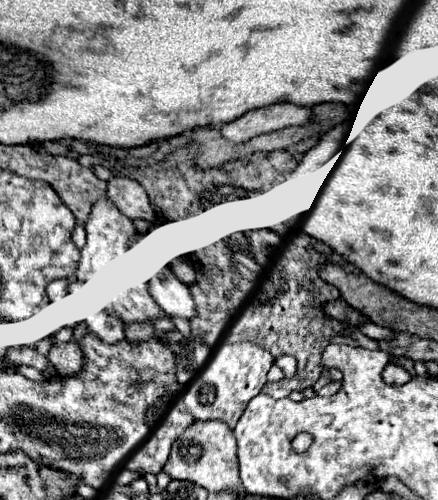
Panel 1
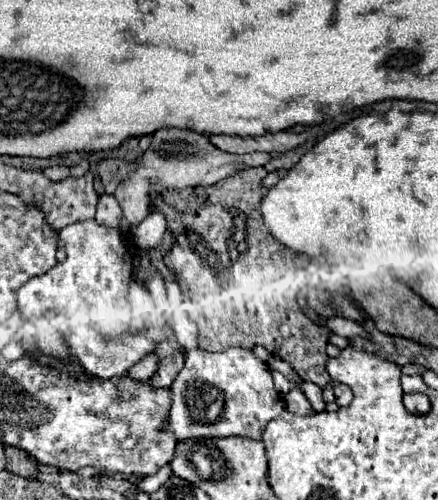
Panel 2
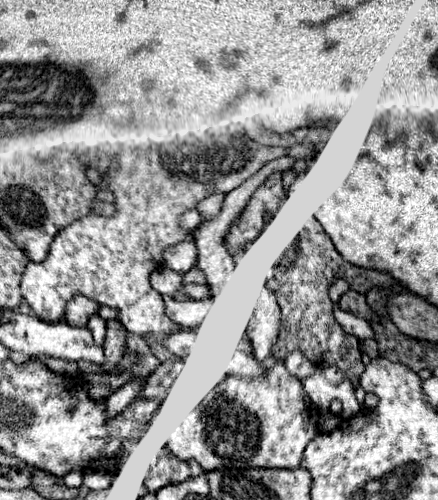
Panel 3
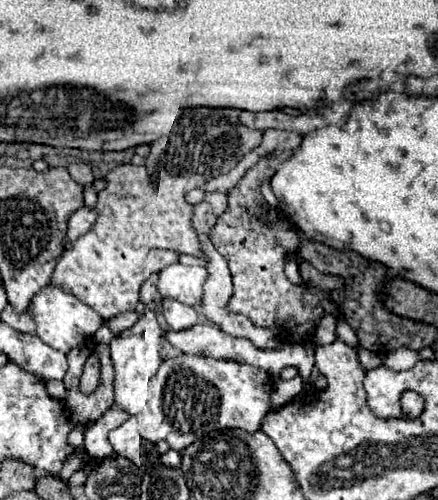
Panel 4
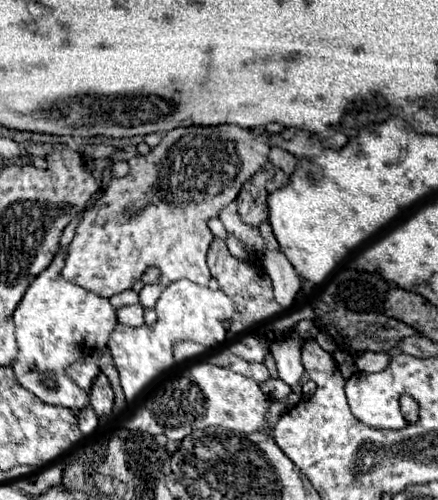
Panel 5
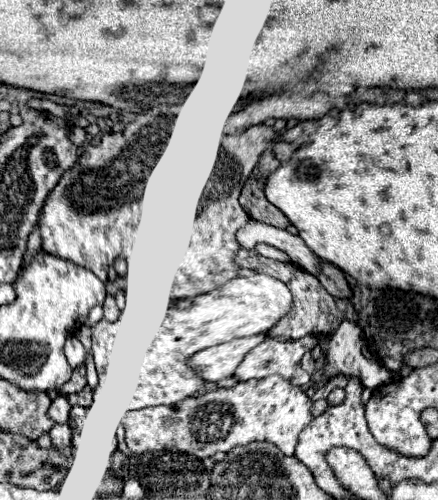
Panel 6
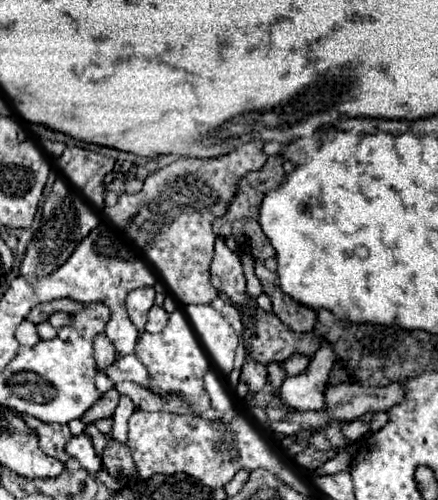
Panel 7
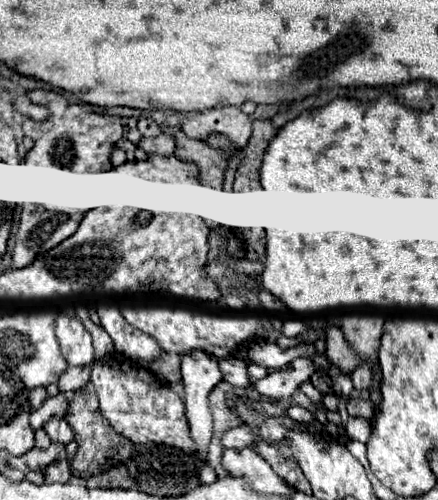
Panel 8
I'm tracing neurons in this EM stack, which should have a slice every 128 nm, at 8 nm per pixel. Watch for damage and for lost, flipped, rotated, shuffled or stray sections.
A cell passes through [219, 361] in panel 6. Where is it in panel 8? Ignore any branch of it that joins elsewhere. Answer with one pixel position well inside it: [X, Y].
[200, 368]

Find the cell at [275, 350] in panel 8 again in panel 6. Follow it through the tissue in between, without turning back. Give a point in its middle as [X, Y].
[344, 352]

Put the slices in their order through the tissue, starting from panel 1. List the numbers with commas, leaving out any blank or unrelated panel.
1, 2, 3, 4, 5, 6, 7, 8

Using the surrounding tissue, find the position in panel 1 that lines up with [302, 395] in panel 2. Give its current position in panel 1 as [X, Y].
[291, 382]

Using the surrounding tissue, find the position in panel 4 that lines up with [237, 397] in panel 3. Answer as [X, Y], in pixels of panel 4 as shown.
[194, 364]

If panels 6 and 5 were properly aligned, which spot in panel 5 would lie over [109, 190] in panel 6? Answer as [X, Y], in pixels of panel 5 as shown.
[135, 215]

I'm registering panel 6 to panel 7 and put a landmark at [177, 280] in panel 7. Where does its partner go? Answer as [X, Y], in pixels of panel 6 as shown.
[203, 263]

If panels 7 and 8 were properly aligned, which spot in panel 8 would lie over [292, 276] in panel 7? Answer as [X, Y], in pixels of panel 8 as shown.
[288, 280]

